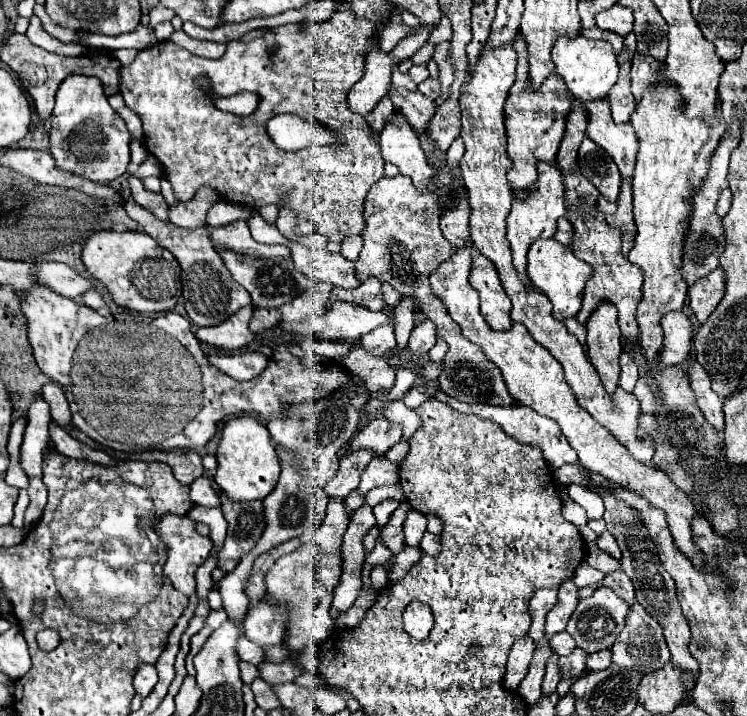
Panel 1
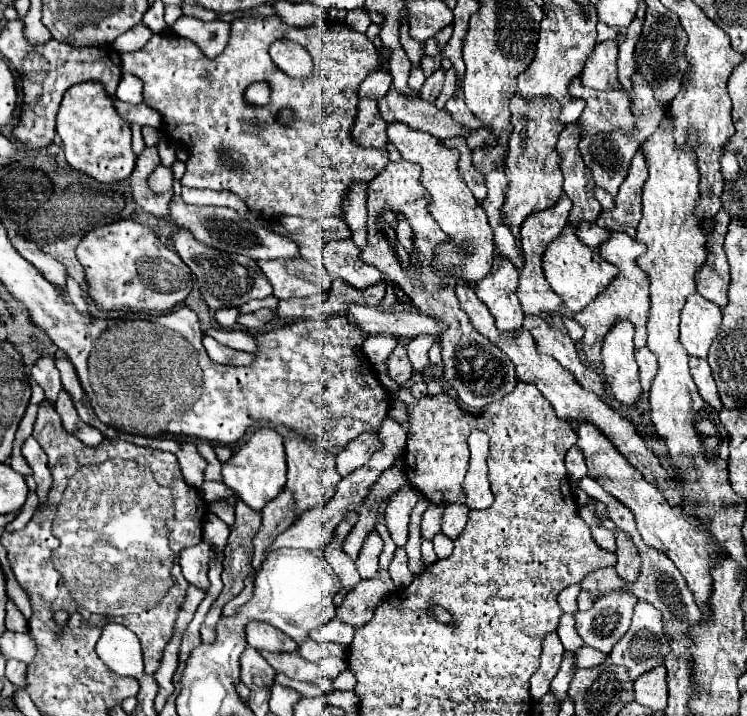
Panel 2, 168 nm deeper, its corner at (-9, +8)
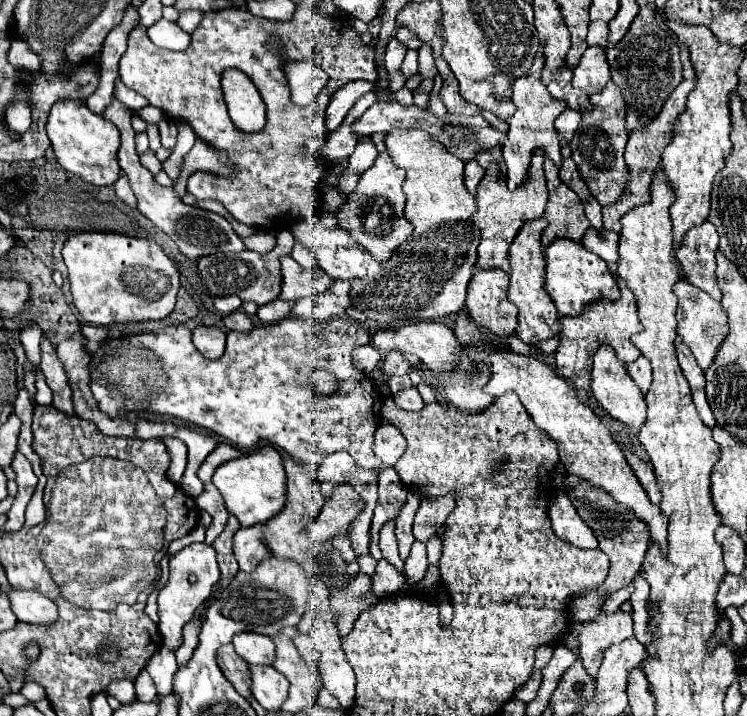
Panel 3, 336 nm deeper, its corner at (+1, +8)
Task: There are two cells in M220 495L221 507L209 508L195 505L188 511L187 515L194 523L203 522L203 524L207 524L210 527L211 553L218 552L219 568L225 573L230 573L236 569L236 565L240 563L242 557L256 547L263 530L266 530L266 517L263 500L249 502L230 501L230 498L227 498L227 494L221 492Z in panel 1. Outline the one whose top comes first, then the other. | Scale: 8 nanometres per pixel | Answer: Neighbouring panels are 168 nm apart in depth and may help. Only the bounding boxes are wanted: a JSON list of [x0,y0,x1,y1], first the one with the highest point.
[[219,492,266,573],[188,505,228,553]]

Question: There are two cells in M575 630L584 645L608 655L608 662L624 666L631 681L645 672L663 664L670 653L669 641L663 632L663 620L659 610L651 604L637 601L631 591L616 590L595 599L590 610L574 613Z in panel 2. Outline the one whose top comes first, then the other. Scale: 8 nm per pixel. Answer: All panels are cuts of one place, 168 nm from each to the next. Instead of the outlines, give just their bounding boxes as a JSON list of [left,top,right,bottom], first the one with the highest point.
[[574,590,637,655],[608,601,670,681]]

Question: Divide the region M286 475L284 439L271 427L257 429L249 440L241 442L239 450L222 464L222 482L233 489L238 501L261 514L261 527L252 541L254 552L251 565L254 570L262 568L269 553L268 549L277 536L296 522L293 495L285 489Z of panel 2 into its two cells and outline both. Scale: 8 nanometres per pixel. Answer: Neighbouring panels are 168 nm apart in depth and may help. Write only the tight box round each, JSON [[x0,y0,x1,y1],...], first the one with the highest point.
[[221,427,286,512],[251,489,296,570]]

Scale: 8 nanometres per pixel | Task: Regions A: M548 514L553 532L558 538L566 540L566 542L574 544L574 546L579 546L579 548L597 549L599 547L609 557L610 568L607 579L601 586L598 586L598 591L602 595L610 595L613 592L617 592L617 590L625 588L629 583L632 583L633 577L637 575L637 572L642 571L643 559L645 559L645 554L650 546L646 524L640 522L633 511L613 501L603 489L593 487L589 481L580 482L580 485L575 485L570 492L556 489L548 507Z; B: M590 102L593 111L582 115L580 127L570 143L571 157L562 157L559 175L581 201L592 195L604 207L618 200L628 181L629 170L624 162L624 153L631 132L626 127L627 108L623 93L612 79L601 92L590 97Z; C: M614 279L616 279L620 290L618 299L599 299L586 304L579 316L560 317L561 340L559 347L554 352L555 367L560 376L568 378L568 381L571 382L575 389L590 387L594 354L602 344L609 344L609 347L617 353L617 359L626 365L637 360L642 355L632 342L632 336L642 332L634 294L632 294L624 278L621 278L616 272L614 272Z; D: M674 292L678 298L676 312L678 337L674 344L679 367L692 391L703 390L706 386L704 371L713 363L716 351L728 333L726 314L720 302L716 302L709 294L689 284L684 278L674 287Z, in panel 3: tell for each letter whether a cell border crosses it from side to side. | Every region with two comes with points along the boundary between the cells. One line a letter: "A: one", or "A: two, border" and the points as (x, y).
A: two, border (569, 492), (568, 497), (570, 501), (578, 515), (593, 532), (598, 546)
B: two, border (570, 159), (579, 177), (590, 194)
C: one
D: two, border (678, 336), (688, 347), (694, 360), (703, 371)

